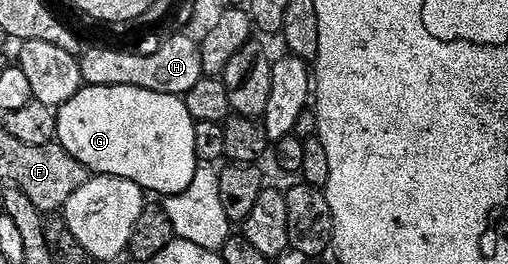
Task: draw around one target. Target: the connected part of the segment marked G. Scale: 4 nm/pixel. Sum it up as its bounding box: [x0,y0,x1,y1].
[57,86,201,197]

